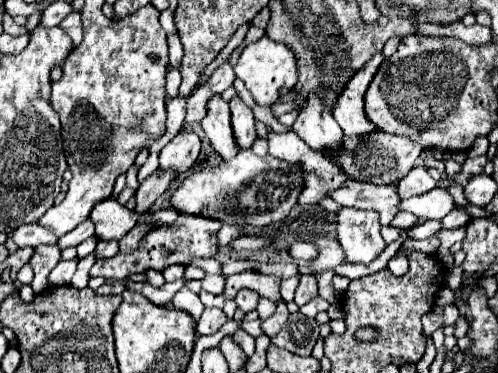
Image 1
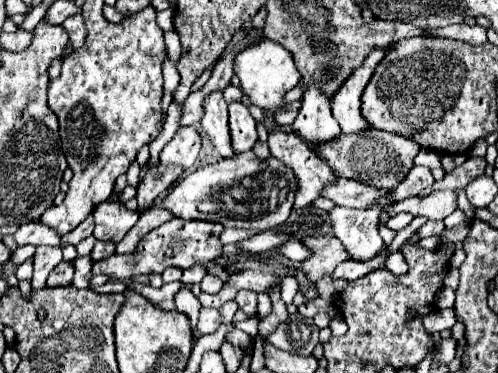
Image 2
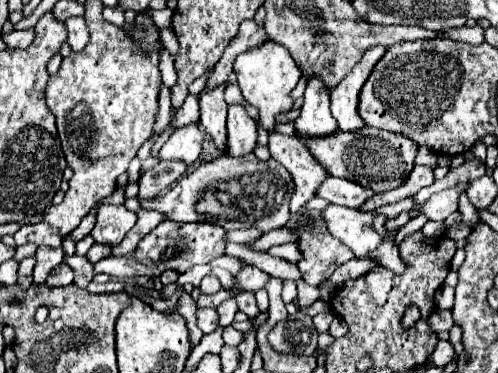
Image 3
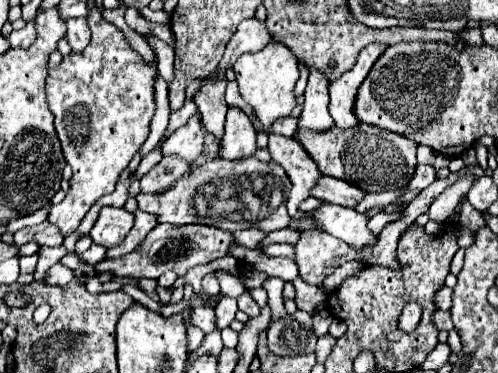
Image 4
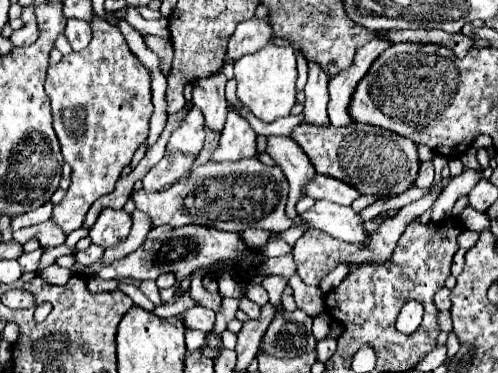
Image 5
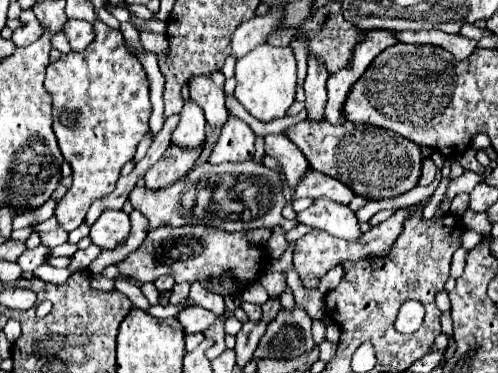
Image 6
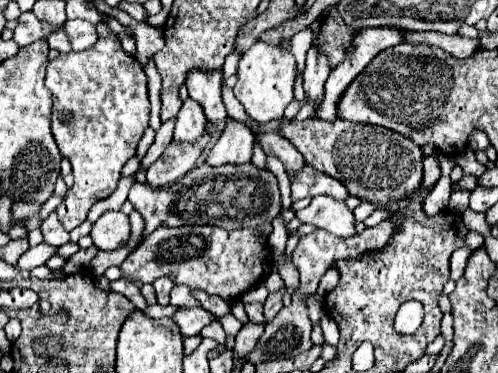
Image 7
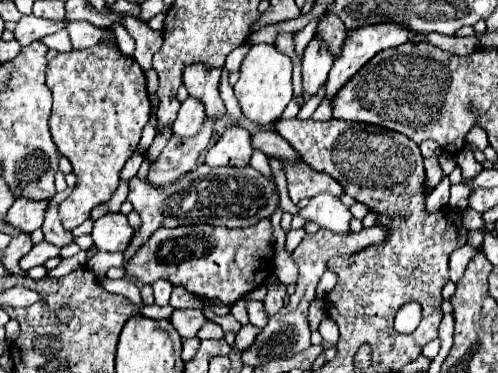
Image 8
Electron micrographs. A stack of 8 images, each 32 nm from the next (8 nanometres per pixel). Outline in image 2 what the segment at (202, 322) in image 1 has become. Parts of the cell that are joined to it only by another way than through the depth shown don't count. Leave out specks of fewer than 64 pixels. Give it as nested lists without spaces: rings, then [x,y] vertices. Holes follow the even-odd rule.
[[[202,308],[200,310],[200,320],[198,320],[198,330],[202,334],[212,334],[218,330],[222,324],[222,314],[216,308]]]

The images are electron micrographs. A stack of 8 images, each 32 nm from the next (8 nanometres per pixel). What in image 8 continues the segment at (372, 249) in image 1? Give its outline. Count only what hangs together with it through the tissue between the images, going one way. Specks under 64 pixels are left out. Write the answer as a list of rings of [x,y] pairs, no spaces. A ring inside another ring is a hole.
[[[316,194],[314,198],[310,198],[310,204],[306,208],[302,208],[298,214],[302,218],[306,218],[308,222],[316,222],[320,228],[332,230],[336,234],[344,236],[344,234],[352,232],[350,230],[352,214],[336,196]]]

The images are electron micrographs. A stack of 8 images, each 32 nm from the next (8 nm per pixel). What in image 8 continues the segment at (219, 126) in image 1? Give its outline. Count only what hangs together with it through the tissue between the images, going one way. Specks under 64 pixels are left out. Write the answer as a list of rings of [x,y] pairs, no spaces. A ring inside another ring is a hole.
[[[192,64],[184,70],[184,86],[190,96],[204,104],[208,118],[222,118],[226,114],[220,98],[220,76],[220,68],[206,68],[202,64]]]

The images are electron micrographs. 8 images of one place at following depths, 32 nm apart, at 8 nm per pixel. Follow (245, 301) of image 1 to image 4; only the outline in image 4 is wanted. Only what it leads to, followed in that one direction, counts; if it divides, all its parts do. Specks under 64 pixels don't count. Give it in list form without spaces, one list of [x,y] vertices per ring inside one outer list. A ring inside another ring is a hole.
[[[244,292],[244,294],[238,296],[236,300],[238,300],[238,308],[240,308],[242,312],[246,312],[250,318],[256,318],[256,316],[260,314],[260,308],[258,308],[258,304],[254,302],[254,298],[250,296],[250,292]]]

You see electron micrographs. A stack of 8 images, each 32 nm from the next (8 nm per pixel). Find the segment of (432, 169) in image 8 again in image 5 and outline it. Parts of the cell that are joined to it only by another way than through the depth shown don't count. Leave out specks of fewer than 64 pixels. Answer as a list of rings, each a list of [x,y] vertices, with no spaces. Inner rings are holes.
[[[424,162],[420,164],[420,172],[412,184],[412,188],[428,188],[432,186],[434,182],[434,168],[432,168],[432,162]]]

